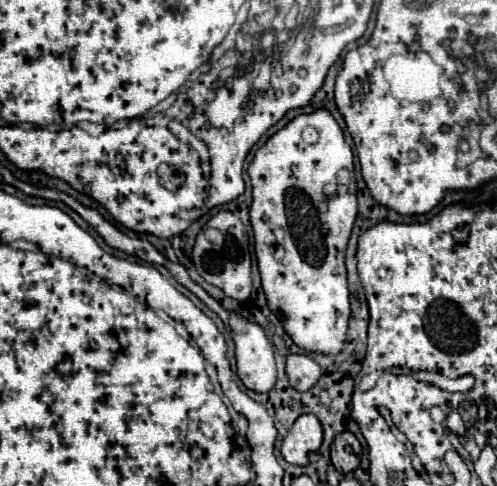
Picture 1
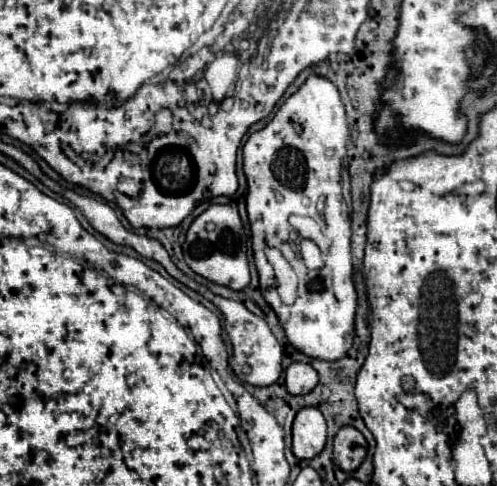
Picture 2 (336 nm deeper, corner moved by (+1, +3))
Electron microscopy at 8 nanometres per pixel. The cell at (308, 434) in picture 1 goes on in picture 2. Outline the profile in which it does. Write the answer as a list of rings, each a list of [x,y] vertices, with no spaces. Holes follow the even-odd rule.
[[[303,407],[293,421],[293,453],[299,459],[313,459],[325,447],[327,423],[319,409]]]

